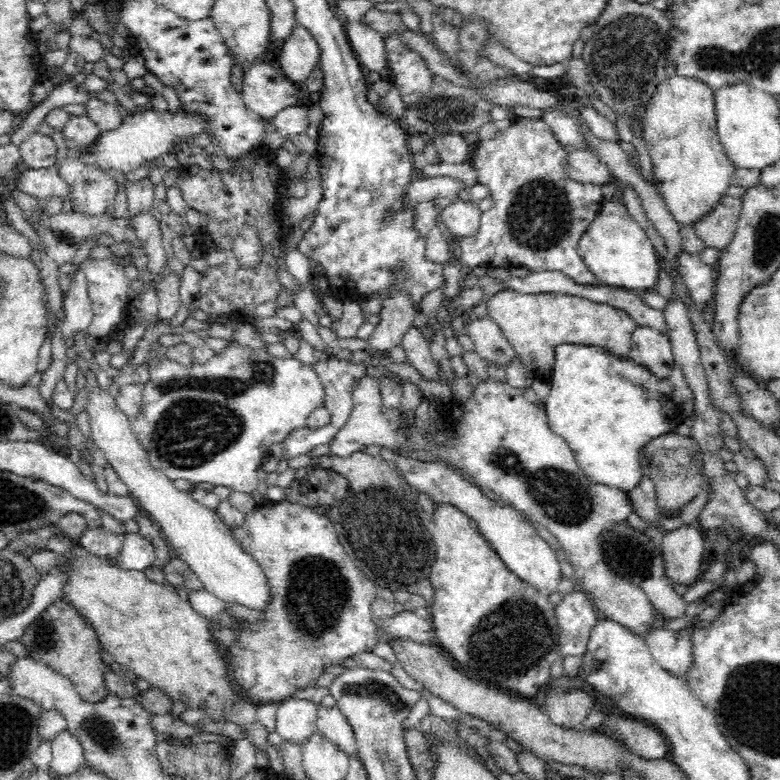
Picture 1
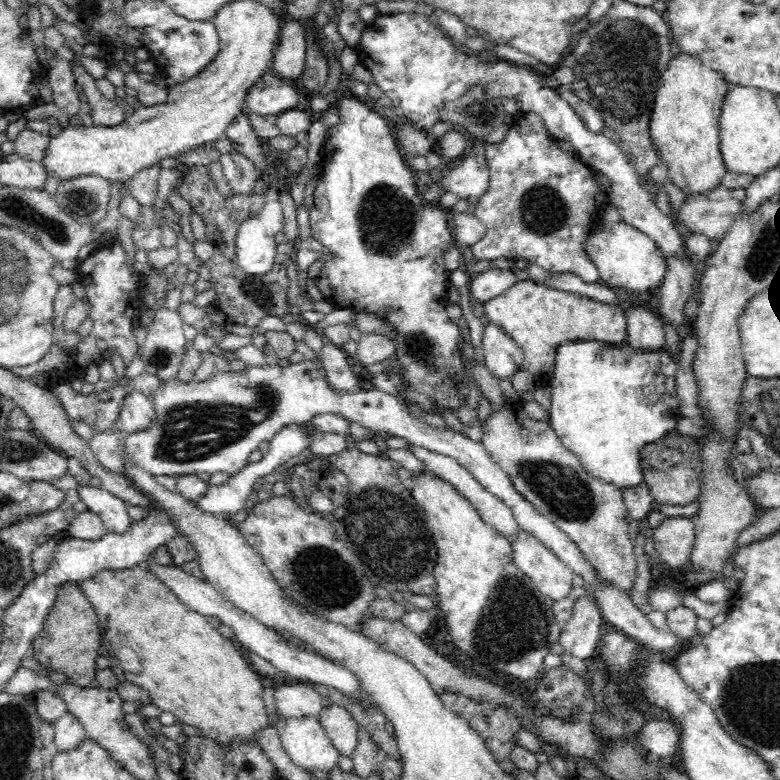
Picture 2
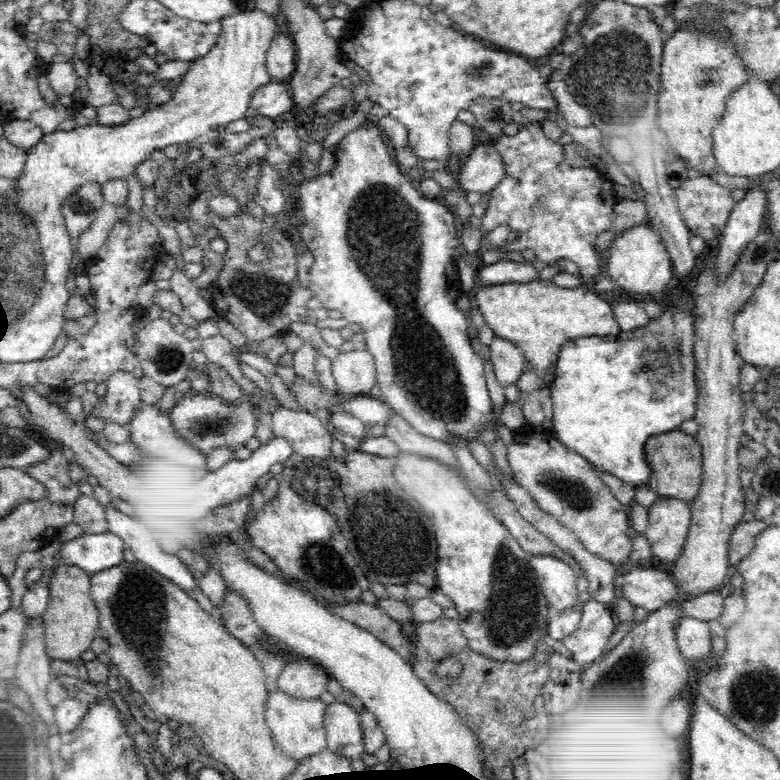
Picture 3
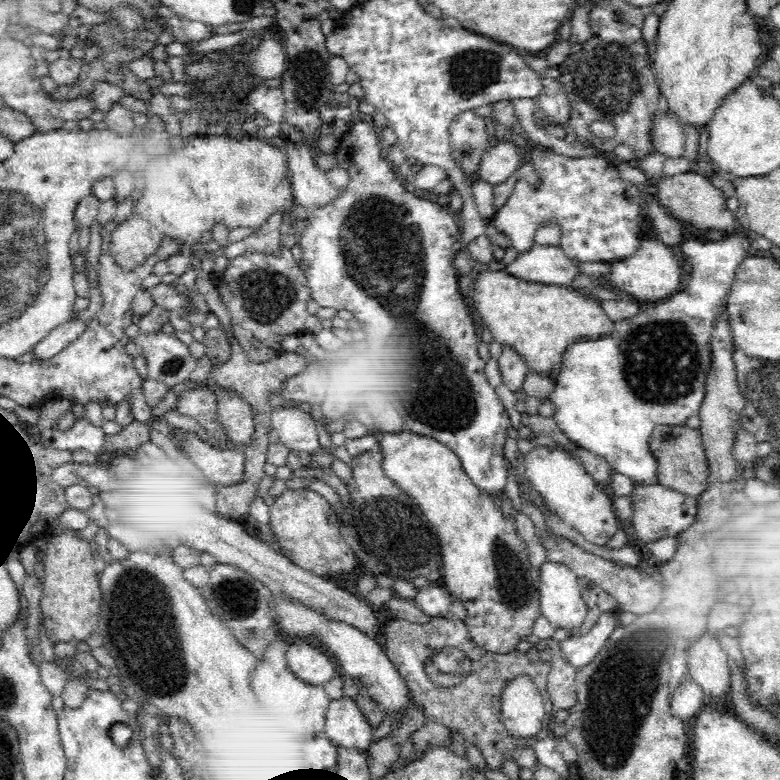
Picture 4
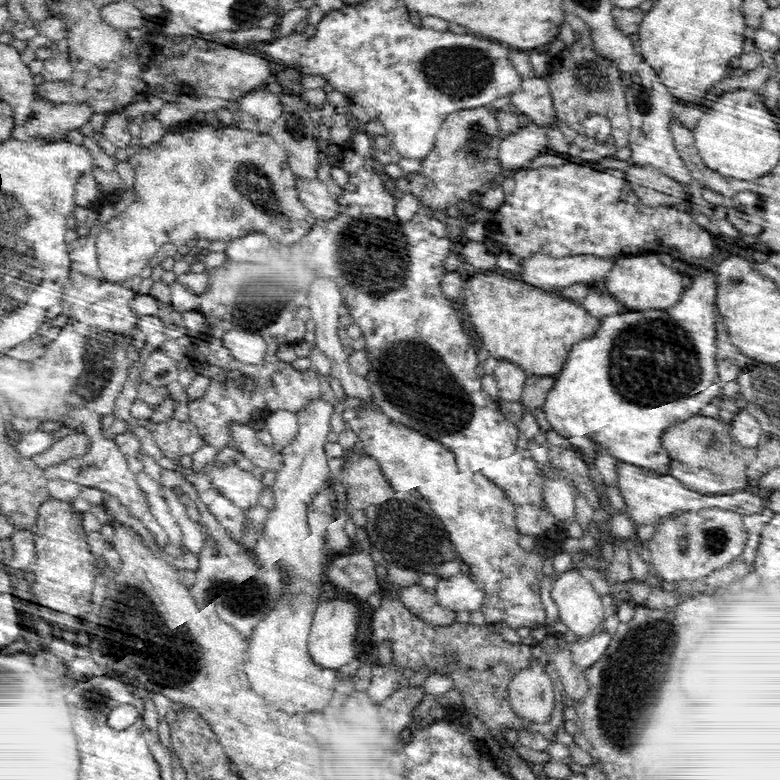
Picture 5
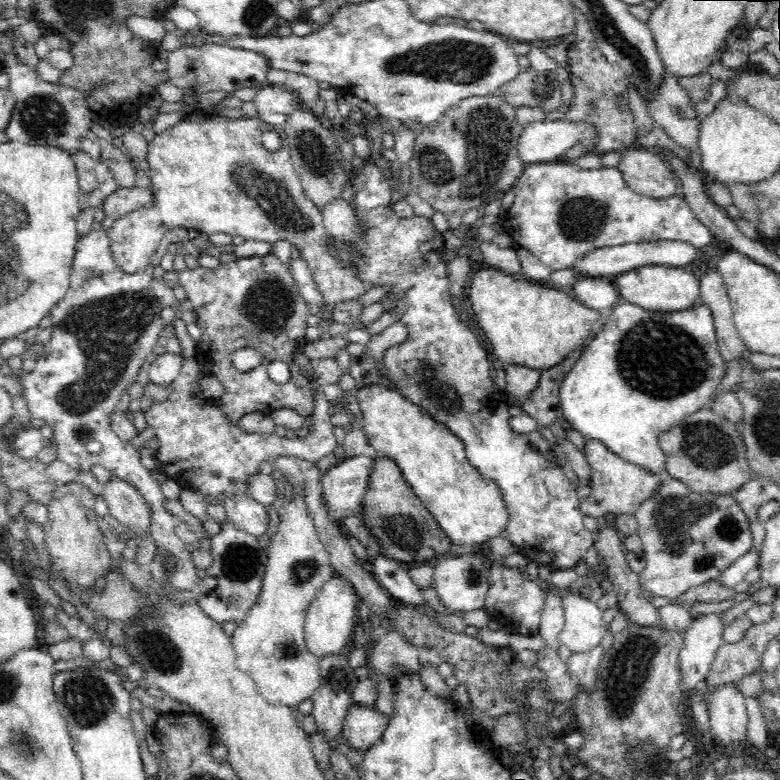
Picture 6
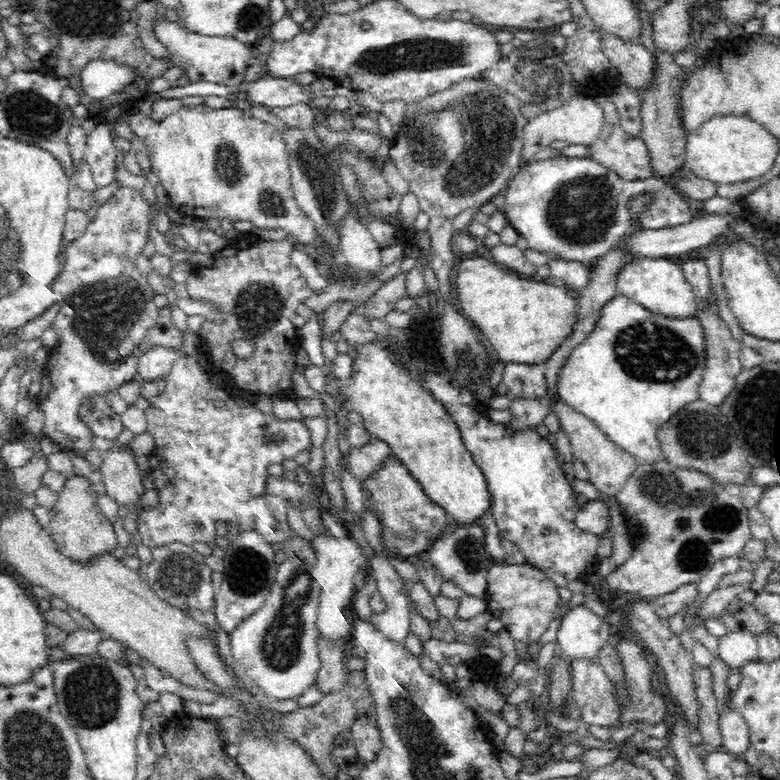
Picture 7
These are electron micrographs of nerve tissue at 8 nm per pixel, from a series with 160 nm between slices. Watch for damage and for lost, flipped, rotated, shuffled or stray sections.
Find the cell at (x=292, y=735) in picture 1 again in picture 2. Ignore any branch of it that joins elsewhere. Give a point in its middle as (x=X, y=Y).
(x=294, y=700)

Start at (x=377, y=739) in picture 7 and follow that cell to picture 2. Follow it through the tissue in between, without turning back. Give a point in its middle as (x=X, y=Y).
(x=338, y=723)

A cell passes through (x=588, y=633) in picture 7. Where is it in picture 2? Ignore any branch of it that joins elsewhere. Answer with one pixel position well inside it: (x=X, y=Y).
(x=551, y=576)

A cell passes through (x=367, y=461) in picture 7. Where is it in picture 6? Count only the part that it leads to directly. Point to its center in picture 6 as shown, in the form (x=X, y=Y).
(x=344, y=487)

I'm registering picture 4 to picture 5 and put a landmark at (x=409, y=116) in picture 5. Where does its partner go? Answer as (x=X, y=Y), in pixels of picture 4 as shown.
(x=417, y=112)

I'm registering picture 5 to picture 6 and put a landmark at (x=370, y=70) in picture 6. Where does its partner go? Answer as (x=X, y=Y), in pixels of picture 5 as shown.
(x=362, y=74)

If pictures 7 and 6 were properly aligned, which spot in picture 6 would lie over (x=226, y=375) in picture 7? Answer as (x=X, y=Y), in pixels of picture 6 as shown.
(x=232, y=381)

